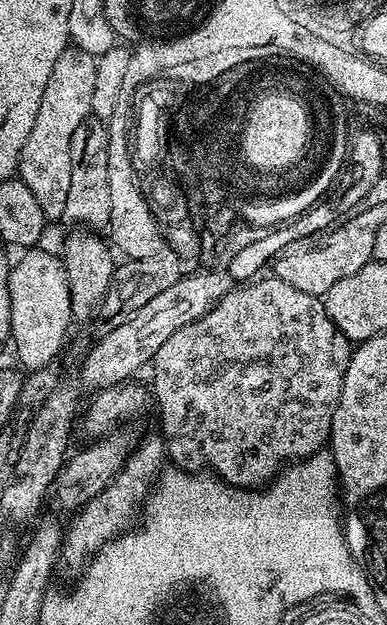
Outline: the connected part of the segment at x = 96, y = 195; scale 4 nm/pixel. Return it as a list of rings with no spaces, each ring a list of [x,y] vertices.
[[[96,118],[84,120],[71,138],[71,191],[67,206],[63,206],[61,220],[85,230],[101,230],[111,218],[111,197],[107,182],[107,146],[109,130],[106,121]]]

